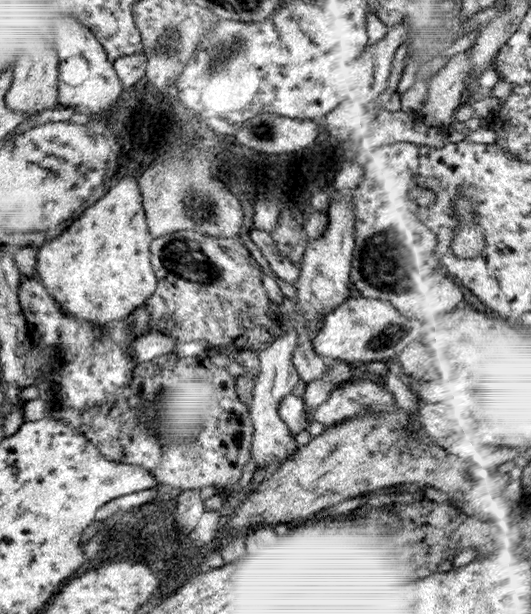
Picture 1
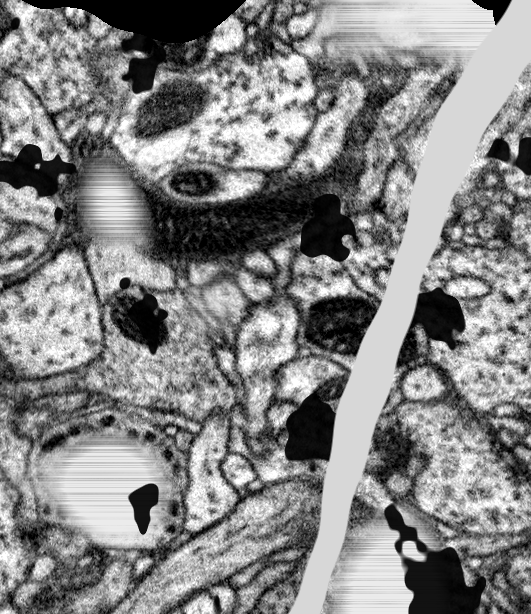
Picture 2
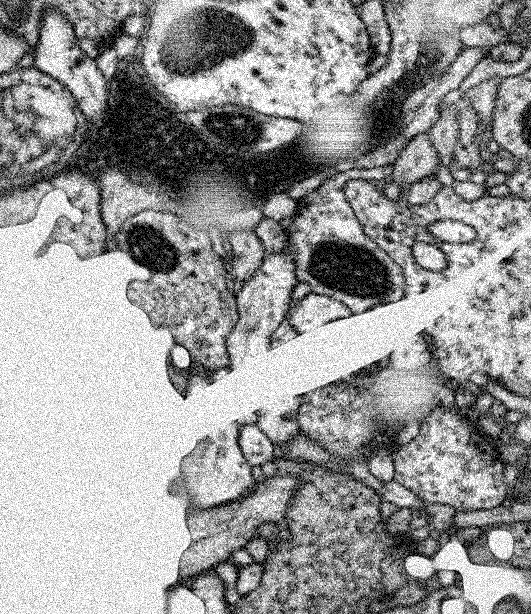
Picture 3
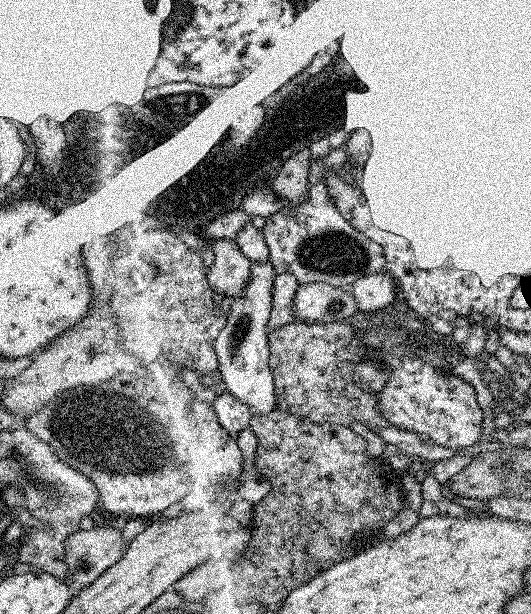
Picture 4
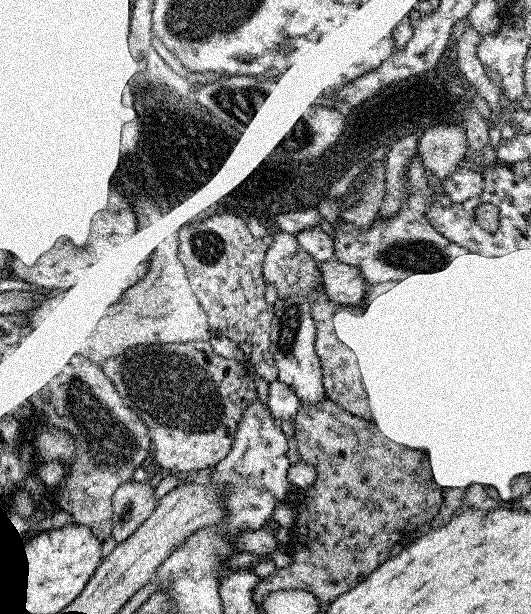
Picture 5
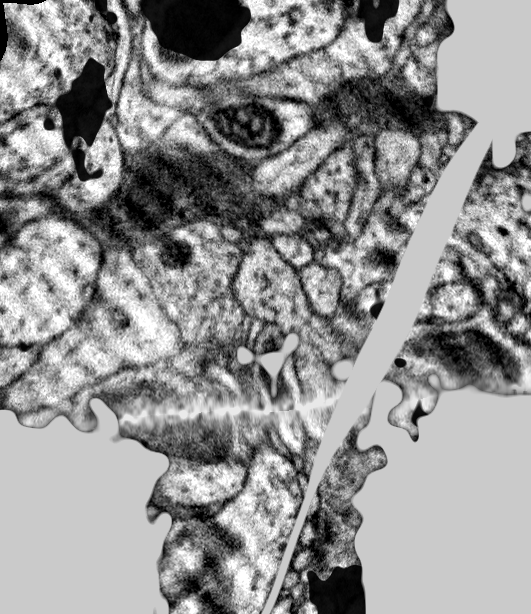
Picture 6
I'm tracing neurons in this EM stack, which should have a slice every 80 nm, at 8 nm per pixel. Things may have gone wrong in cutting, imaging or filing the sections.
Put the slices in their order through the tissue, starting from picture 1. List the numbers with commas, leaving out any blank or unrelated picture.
1, 2, 3, 4, 5, 6

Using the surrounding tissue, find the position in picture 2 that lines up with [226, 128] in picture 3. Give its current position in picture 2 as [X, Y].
[187, 184]

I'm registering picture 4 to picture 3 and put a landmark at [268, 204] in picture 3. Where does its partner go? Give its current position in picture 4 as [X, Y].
[244, 200]

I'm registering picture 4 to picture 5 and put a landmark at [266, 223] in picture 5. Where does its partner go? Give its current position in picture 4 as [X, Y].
[204, 239]

